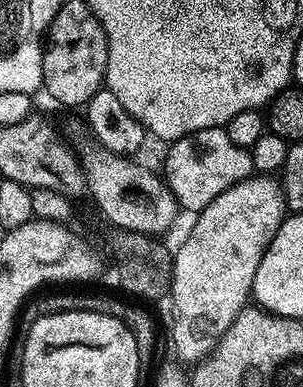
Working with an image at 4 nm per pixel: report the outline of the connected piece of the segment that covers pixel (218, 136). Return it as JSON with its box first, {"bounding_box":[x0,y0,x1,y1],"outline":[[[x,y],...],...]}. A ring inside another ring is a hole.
{"bounding_box":[162,127,253,215],"outline":[[[224,127],[194,131],[167,146],[162,176],[168,183],[168,190],[176,196],[177,206],[181,210],[189,209],[189,214],[195,215],[201,209],[210,207],[210,203],[214,203],[222,191],[253,176],[251,152],[232,141],[228,131]]]}

